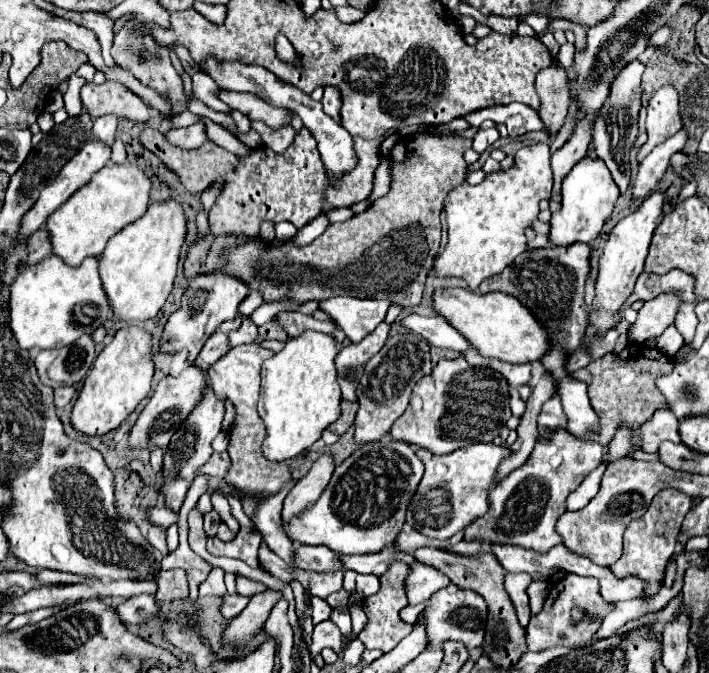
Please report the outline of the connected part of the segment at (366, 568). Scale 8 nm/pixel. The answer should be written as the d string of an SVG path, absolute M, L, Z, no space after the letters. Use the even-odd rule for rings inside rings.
M389 544L385 550L369 556L343 556L343 560L345 560L343 570L357 570L359 574L375 574L375 576L383 576L389 570L389 564L395 560L405 562L407 566L417 562L413 554L401 552L395 544Z

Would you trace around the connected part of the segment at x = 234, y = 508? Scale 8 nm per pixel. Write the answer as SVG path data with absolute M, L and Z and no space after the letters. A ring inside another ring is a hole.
M221 480L219 488L227 490L227 499L230 504L231 514L241 525L241 532L235 536L233 542L223 542L217 536L207 539L207 552L213 556L229 556L229 558L239 558L247 562L251 568L259 568L259 544L261 544L261 534L255 532L253 522L247 518L241 501L235 498L236 488Z

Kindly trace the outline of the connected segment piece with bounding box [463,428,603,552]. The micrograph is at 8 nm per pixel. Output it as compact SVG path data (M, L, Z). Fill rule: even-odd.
M555 428L547 436L537 438L535 450L527 462L513 472L509 472L491 490L491 508L485 518L475 520L465 528L465 542L481 540L485 548L491 544L513 544L531 548L535 552L549 552L553 546L561 544L561 536L555 530L557 520L565 512L567 496L603 462L603 446L589 444L573 436L565 428Z

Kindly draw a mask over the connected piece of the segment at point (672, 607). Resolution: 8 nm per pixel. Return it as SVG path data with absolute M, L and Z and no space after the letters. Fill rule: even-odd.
M682 593L672 599L663 610L642 616L639 620L627 622L623 628L619 628L619 630L617 630L617 634L623 634L623 632L627 632L627 630L631 630L631 628L651 626L651 628L653 628L653 632L655 632L655 636L657 636L660 640L666 623L676 618L677 610L682 604L681 598Z

